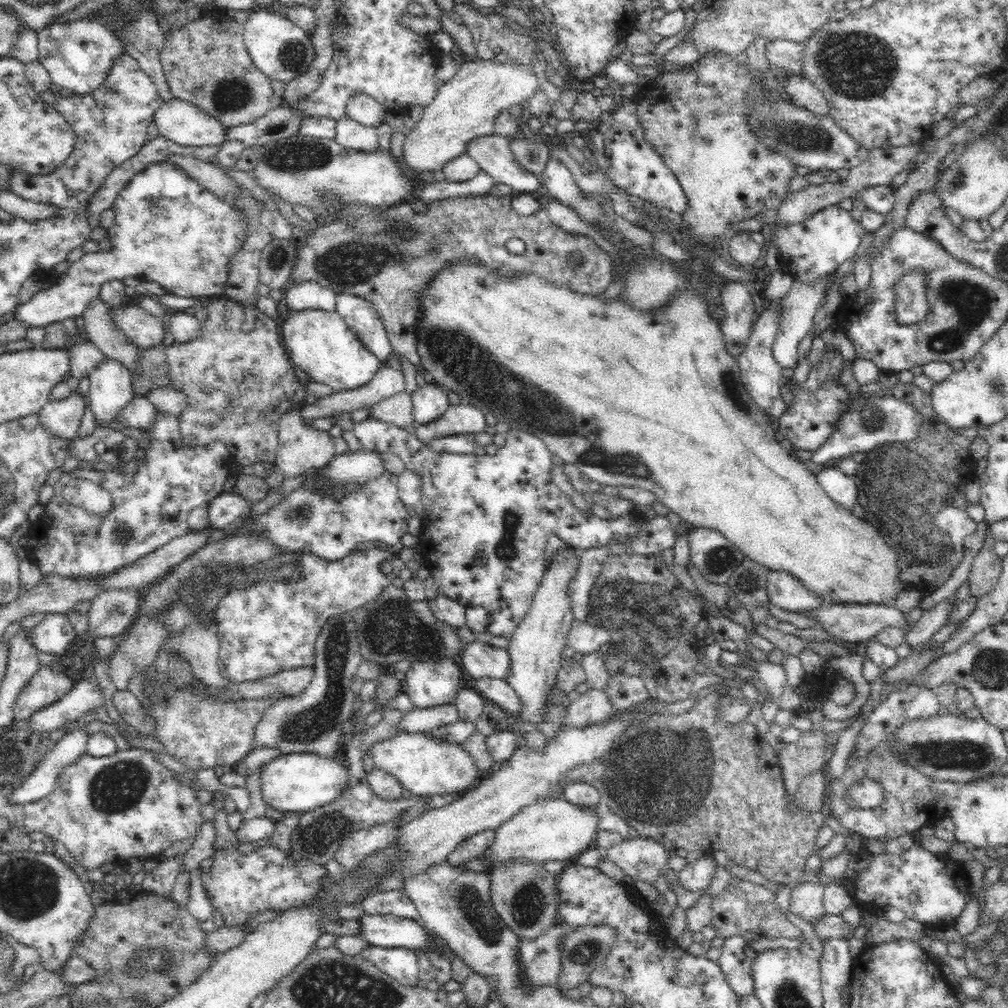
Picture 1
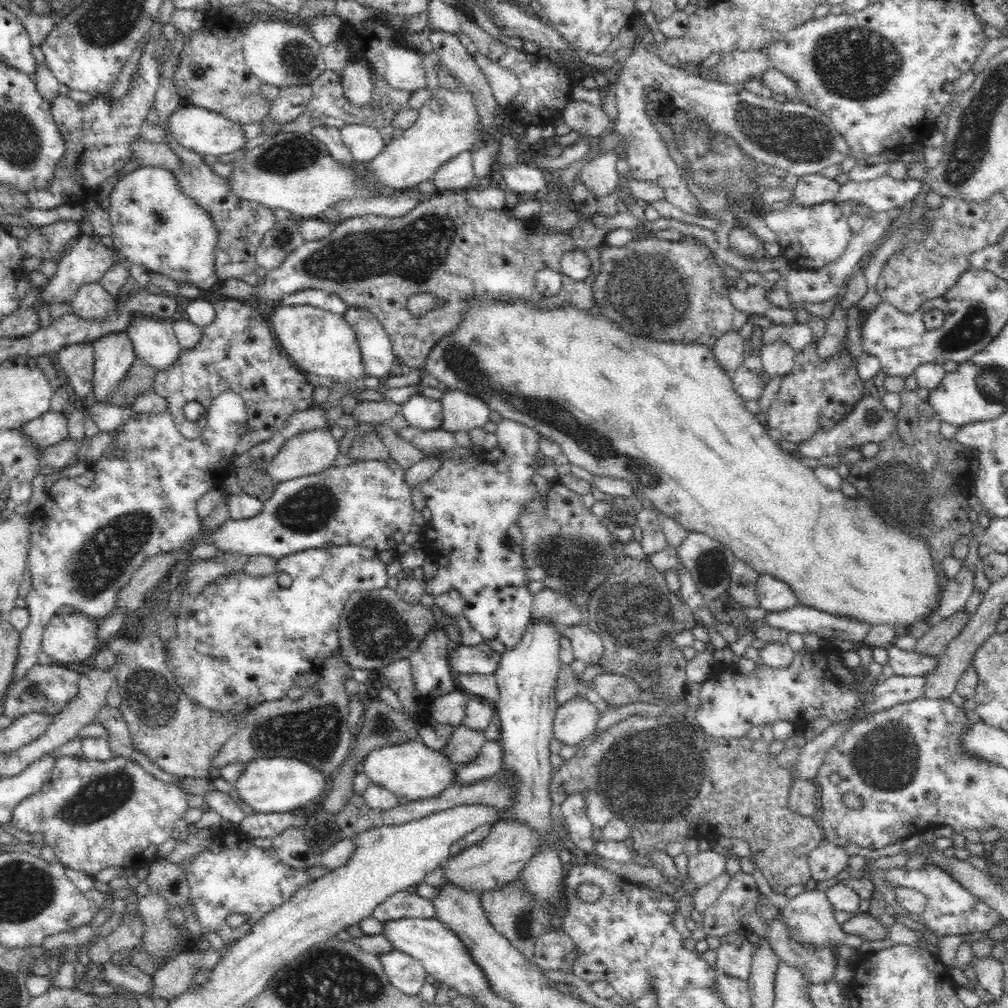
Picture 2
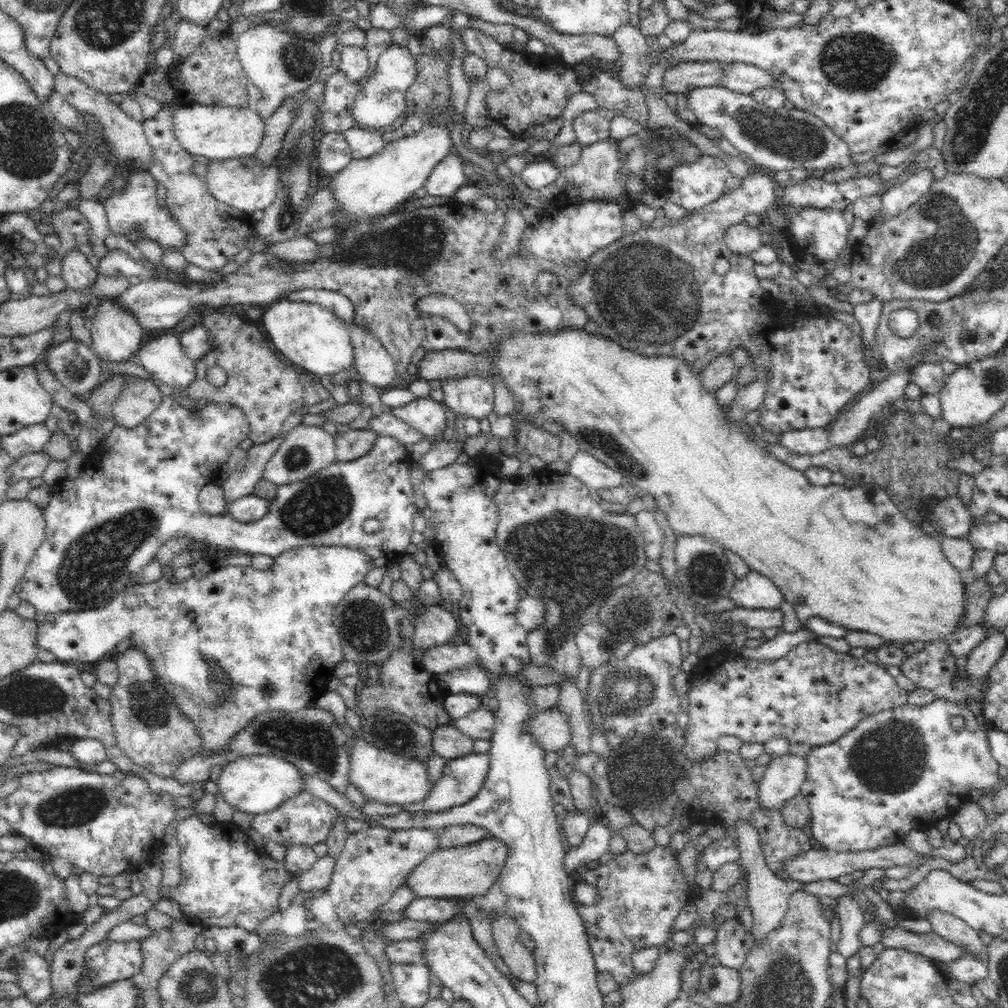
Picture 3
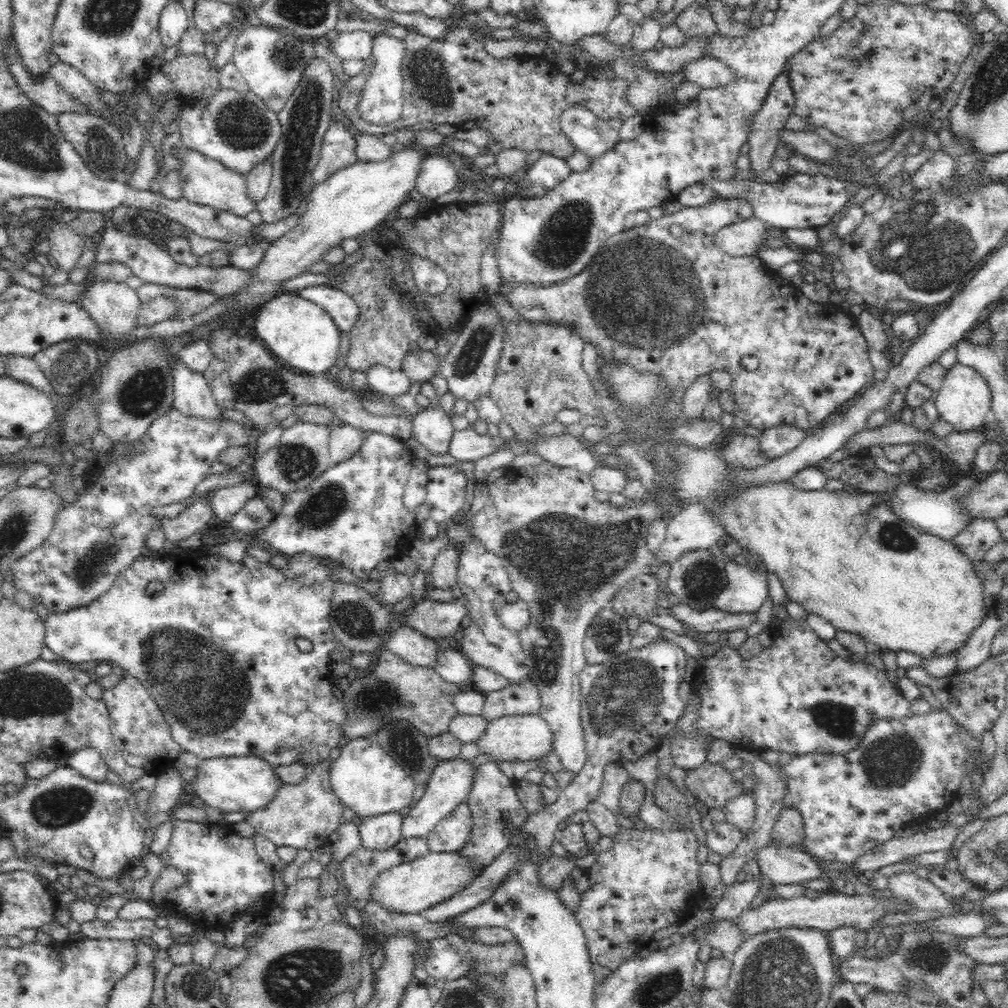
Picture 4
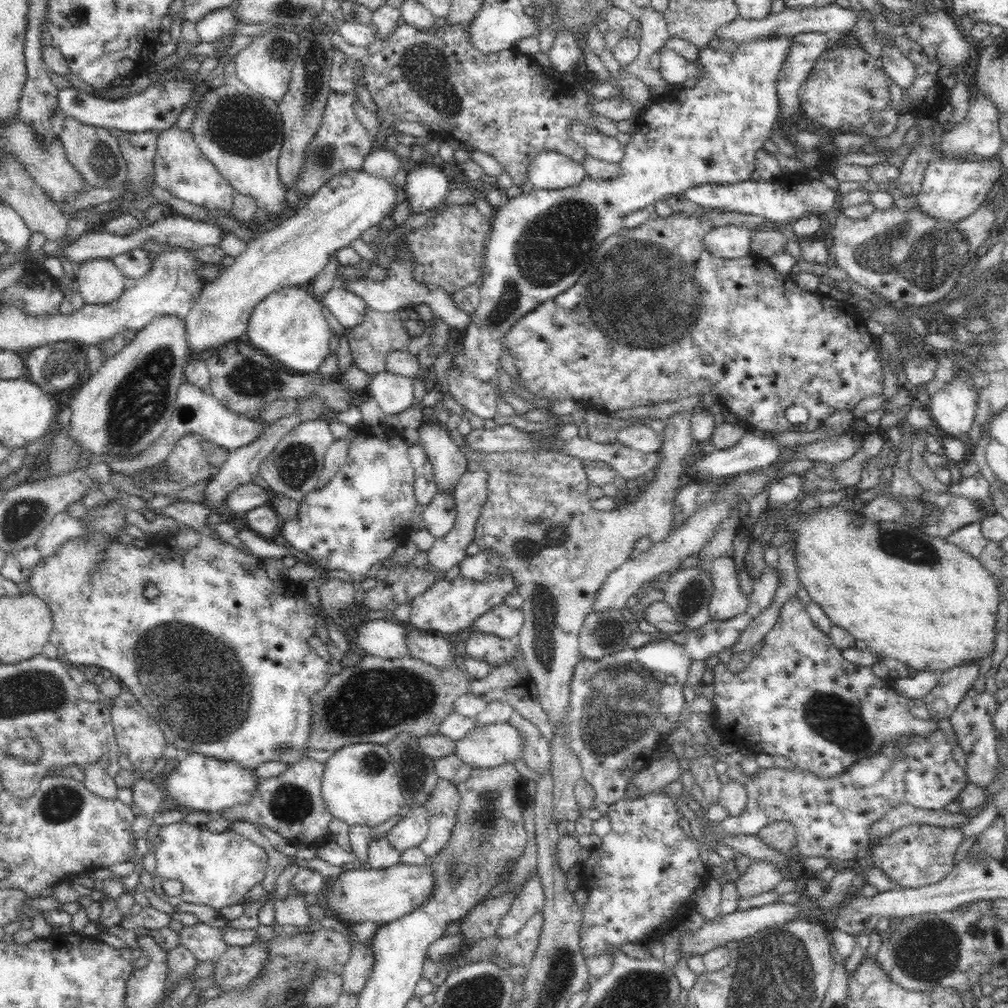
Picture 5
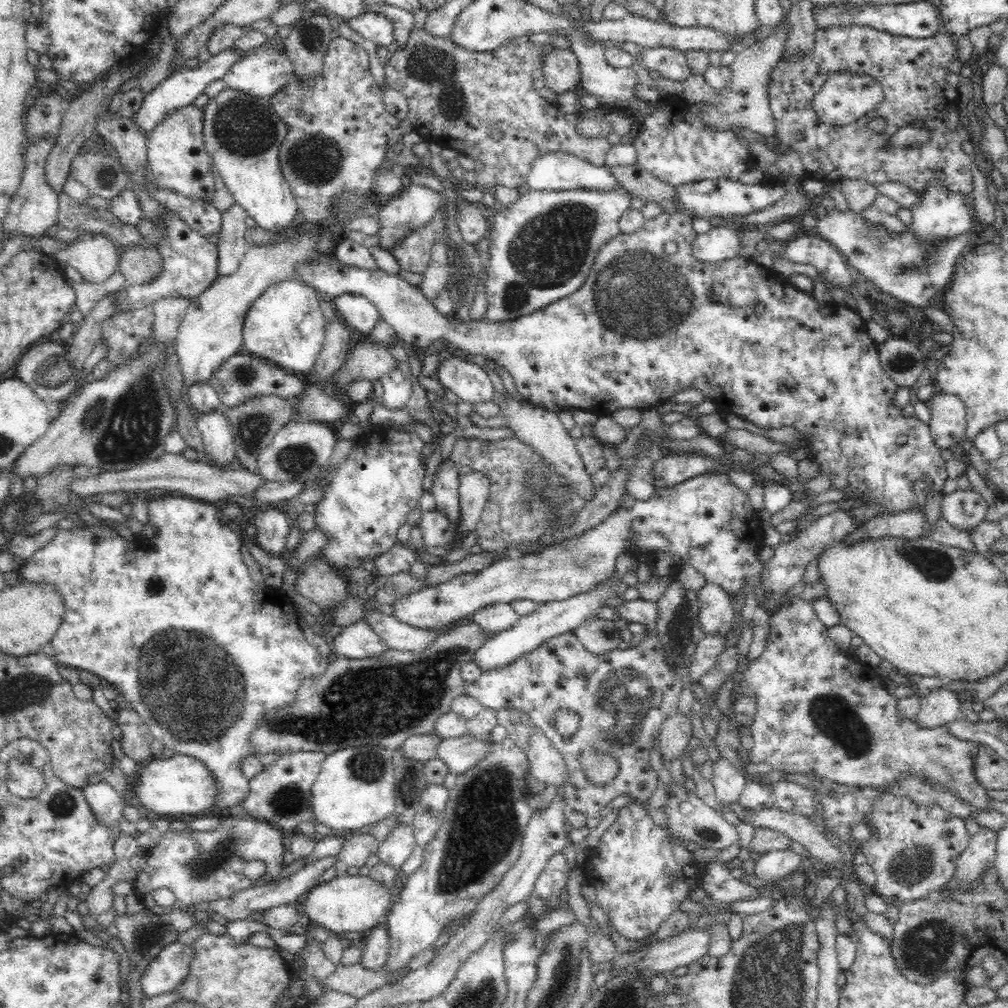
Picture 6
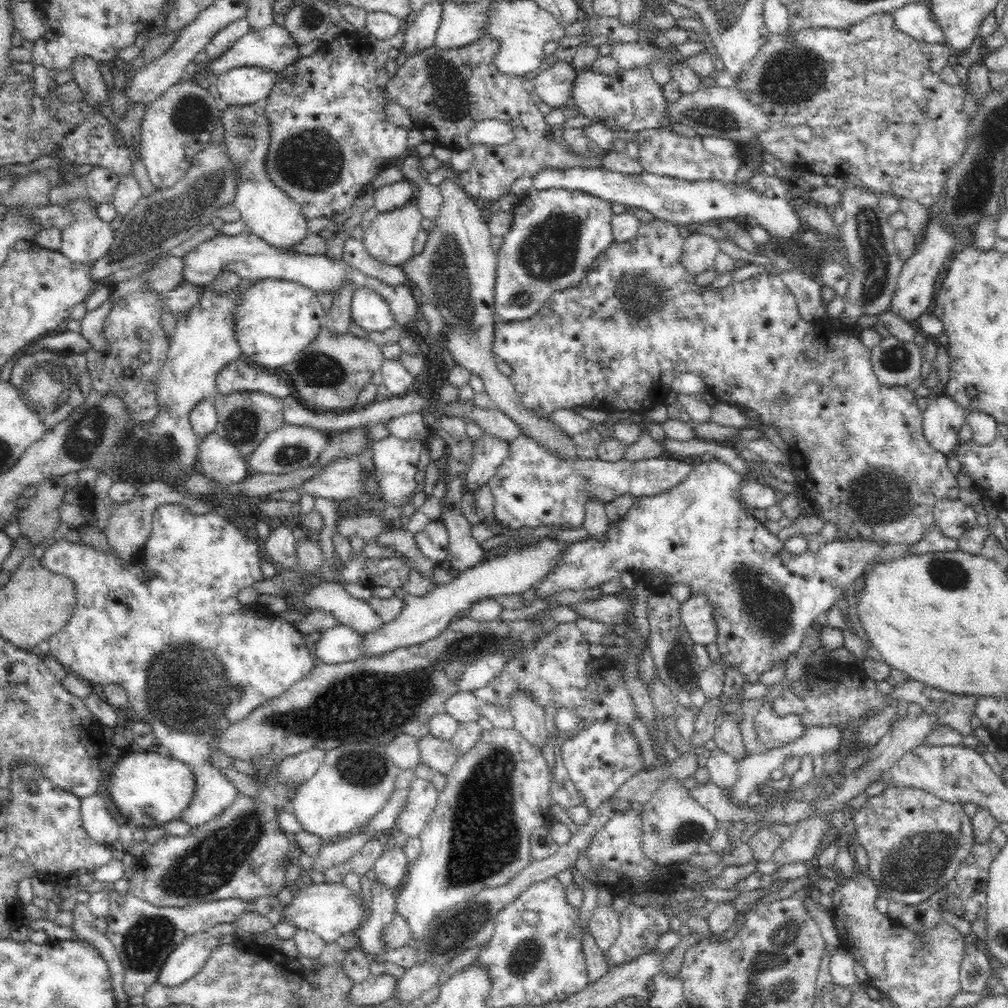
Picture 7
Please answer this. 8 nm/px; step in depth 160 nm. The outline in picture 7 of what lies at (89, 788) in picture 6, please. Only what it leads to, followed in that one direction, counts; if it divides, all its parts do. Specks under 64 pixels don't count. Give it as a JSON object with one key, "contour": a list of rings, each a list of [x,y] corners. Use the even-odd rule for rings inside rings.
{"contour":[[[103,789],[81,799],[81,817],[88,835],[94,841],[111,847],[120,839],[120,824]]]}

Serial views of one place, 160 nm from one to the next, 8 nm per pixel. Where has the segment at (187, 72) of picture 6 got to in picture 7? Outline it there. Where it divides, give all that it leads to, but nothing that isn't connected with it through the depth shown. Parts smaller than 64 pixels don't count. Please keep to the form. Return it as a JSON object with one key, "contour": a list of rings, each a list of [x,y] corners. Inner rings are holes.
{"contour":[[[274,23],[268,26],[266,30],[262,31],[248,31],[242,38],[239,38],[222,56],[218,58],[210,58],[205,64],[204,68],[197,70],[194,75],[188,76],[190,81],[200,84],[200,80],[205,74],[217,79],[221,74],[238,68],[238,66],[261,66],[268,70],[278,72],[284,70],[286,66],[290,66],[300,58],[298,53],[299,46],[294,43],[294,39],[288,35],[288,30],[285,27],[280,28]]]}

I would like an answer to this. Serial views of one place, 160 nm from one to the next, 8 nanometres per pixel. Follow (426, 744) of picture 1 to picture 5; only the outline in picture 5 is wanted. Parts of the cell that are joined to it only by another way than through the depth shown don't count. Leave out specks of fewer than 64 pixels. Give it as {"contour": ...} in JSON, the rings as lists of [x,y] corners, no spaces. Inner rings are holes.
{"contour":[[[370,742],[353,743],[336,750],[325,765],[321,791],[329,811],[349,826],[378,826],[398,814],[405,804],[405,791],[388,750],[384,745]]]}

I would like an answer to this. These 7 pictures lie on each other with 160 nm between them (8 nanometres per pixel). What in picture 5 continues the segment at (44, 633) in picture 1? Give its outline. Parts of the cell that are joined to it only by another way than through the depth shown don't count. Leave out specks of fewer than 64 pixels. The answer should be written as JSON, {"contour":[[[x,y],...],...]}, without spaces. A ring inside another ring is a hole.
{"contour":[[[180,501],[177,504],[170,504],[170,506],[166,506],[166,508],[162,508],[161,511],[157,511],[157,513],[161,513],[164,516],[172,516],[174,520],[179,520],[180,524],[182,524],[182,528],[177,528],[178,534],[172,537],[171,539],[166,539],[165,542],[151,542],[145,548],[137,548],[133,545],[126,545],[119,542],[116,542],[116,539],[106,539],[102,533],[98,533],[98,531],[94,531],[81,539],[74,539],[62,545],[60,549],[57,550],[57,553],[54,553],[52,556],[46,558],[46,560],[42,563],[39,562],[39,565],[34,567],[32,576],[29,578],[29,584],[33,590],[33,594],[38,596],[38,598],[42,599],[42,601],[46,602],[48,605],[48,609],[50,609],[50,617],[52,617],[52,630],[50,630],[50,636],[48,638],[48,642],[53,644],[56,647],[58,652],[57,658],[64,661],[66,664],[79,665],[86,664],[86,666],[91,664],[96,664],[96,666],[100,666],[100,668],[106,668],[106,670],[110,670],[116,678],[121,682],[121,684],[125,688],[129,688],[130,692],[134,693],[134,697],[138,699],[138,703],[144,706],[144,709],[150,713],[150,716],[154,718],[154,721],[158,724],[158,727],[162,730],[164,737],[166,738],[166,743],[169,745],[176,746],[181,753],[197,753],[202,754],[208,757],[213,757],[222,761],[234,761],[238,762],[238,765],[242,765],[242,767],[246,767],[246,769],[256,769],[258,765],[266,762],[280,762],[286,763],[287,765],[291,765],[292,763],[298,762],[298,760],[304,760],[307,757],[307,751],[310,748],[310,736],[312,736],[312,730],[314,730],[314,694],[320,693],[322,688],[324,688],[330,677],[333,675],[330,673],[330,669],[328,664],[316,653],[316,651],[308,645],[308,638],[316,635],[318,621],[324,618],[323,613],[320,615],[320,611],[318,612],[318,606],[313,605],[307,601],[307,597],[305,595],[305,585],[306,583],[297,583],[290,580],[287,577],[286,571],[283,572],[283,576],[279,580],[270,579],[268,577],[262,563],[262,559],[258,556],[254,556],[252,553],[242,550],[242,548],[236,548],[233,545],[228,543],[224,543],[220,541],[220,538],[214,537],[212,535],[212,525],[208,525],[206,522],[206,518],[208,518],[208,514],[210,514],[208,508],[205,508],[202,504],[198,502],[185,502]],[[244,566],[252,566],[254,568],[254,572],[252,574],[248,574],[244,571]],[[148,582],[156,582],[158,584],[158,588],[160,588],[160,596],[158,598],[154,598],[154,600],[148,600],[142,596],[142,592],[144,592],[144,586],[148,584]],[[283,744],[289,744],[292,746],[292,750],[290,752],[280,752],[279,748]]]}

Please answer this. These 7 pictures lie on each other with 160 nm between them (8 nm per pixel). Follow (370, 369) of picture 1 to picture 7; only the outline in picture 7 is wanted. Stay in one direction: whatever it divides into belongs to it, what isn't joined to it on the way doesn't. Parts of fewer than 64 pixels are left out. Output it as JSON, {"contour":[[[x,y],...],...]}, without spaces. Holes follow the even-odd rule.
{"contour":[[[268,278],[242,294],[235,310],[234,332],[246,359],[266,370],[280,371],[315,341],[324,318],[325,310],[312,290],[296,282]]]}

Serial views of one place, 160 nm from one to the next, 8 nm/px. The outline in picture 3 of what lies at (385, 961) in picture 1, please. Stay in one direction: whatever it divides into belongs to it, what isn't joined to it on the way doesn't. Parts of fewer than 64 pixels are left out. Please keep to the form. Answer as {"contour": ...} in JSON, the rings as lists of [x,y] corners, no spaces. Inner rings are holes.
{"contour":[[[390,962],[391,979],[400,1003],[423,1007],[429,1000],[430,969],[419,962]]]}

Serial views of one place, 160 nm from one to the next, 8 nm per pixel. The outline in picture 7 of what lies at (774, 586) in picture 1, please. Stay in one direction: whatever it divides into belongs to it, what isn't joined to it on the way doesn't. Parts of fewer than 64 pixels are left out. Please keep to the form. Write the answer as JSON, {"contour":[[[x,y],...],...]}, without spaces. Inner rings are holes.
{"contour":[[[691,594],[681,604],[680,614],[694,642],[705,645],[716,642],[718,627],[713,606],[705,594]]]}

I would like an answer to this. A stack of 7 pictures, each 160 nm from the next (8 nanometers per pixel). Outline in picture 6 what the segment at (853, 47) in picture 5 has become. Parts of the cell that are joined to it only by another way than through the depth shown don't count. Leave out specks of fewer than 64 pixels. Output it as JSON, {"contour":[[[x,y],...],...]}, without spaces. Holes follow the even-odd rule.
{"contour":[[[840,70],[829,74],[822,88],[814,94],[812,106],[820,122],[829,127],[839,127],[862,118],[885,99],[882,85],[869,74],[856,74],[849,70]]]}

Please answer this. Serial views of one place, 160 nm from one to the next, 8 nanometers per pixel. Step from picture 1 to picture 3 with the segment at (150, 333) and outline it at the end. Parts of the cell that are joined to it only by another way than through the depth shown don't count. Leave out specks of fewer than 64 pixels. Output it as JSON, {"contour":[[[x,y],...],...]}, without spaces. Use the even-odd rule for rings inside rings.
{"contour":[[[162,333],[142,342],[135,360],[172,388],[184,388],[196,378],[195,362],[183,352],[180,339],[173,333]]]}

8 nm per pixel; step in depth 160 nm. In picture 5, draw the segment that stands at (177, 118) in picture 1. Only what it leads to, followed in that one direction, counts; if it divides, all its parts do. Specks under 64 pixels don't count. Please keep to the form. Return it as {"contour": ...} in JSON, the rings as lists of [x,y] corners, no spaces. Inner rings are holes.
{"contour":[[[229,61],[225,66],[225,83],[216,89],[210,88],[195,109],[194,120],[190,125],[190,133],[202,154],[213,162],[218,172],[230,181],[235,192],[249,194],[257,200],[258,208],[270,212],[271,217],[282,218],[284,214],[284,196],[286,189],[278,179],[276,164],[282,148],[283,120],[276,101],[260,96],[250,90],[242,81],[237,80],[234,70],[235,61]]]}

